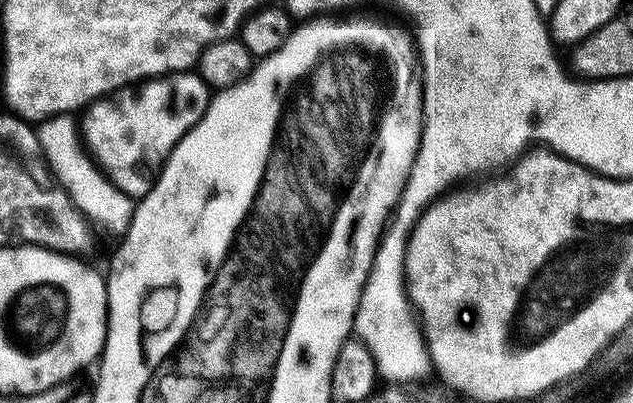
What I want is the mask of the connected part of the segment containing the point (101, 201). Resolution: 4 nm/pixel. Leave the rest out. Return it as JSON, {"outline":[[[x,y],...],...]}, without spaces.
{"outline":[[[72,114],[53,115],[50,119],[40,120],[35,130],[42,156],[49,170],[53,172],[53,178],[69,194],[73,204],[86,219],[94,224],[99,223],[103,230],[110,231],[116,237],[124,236],[133,220],[134,200],[124,195],[97,166],[83,142],[78,120]]]}

